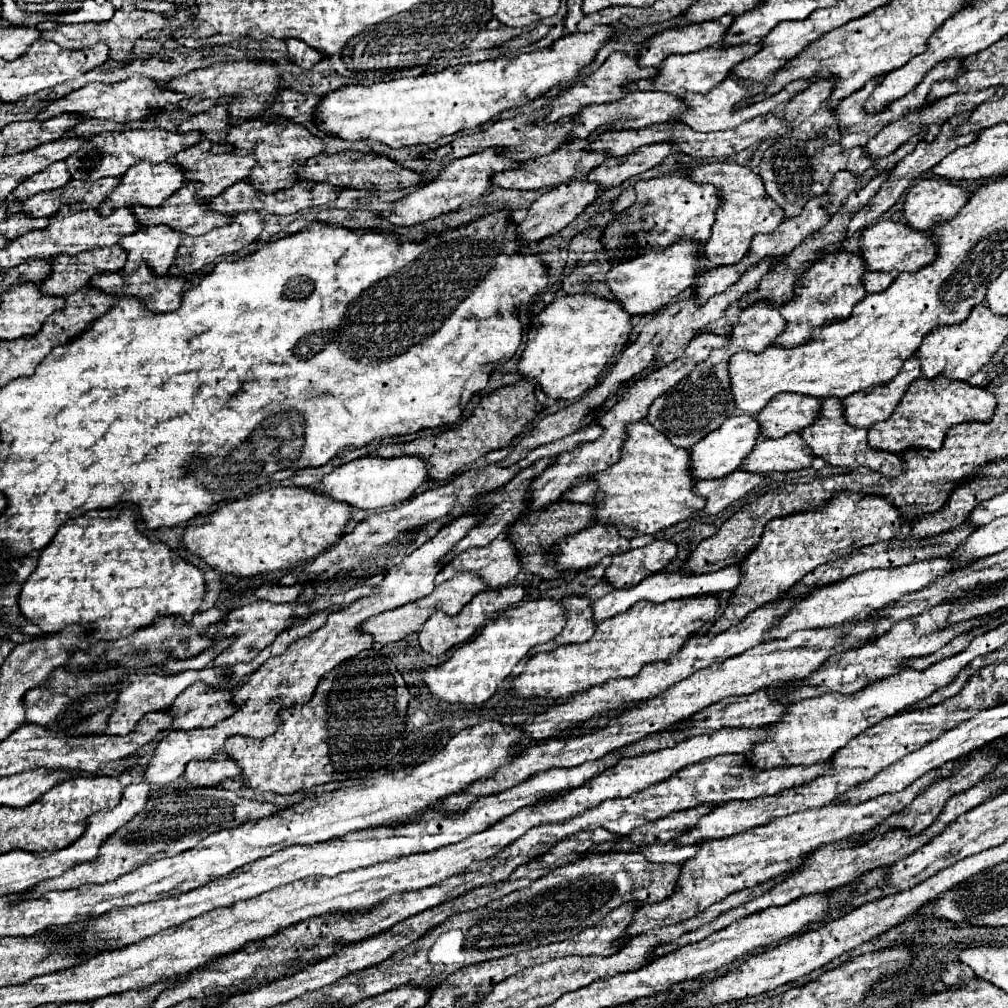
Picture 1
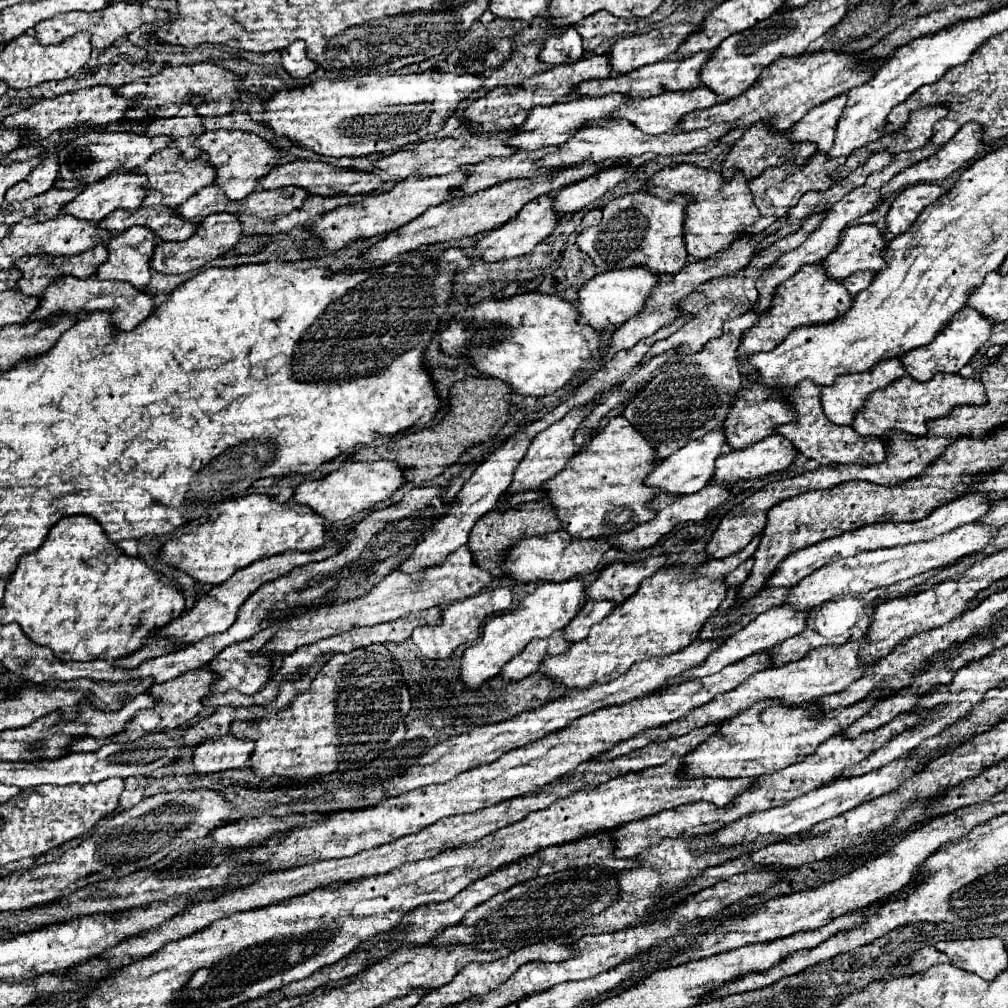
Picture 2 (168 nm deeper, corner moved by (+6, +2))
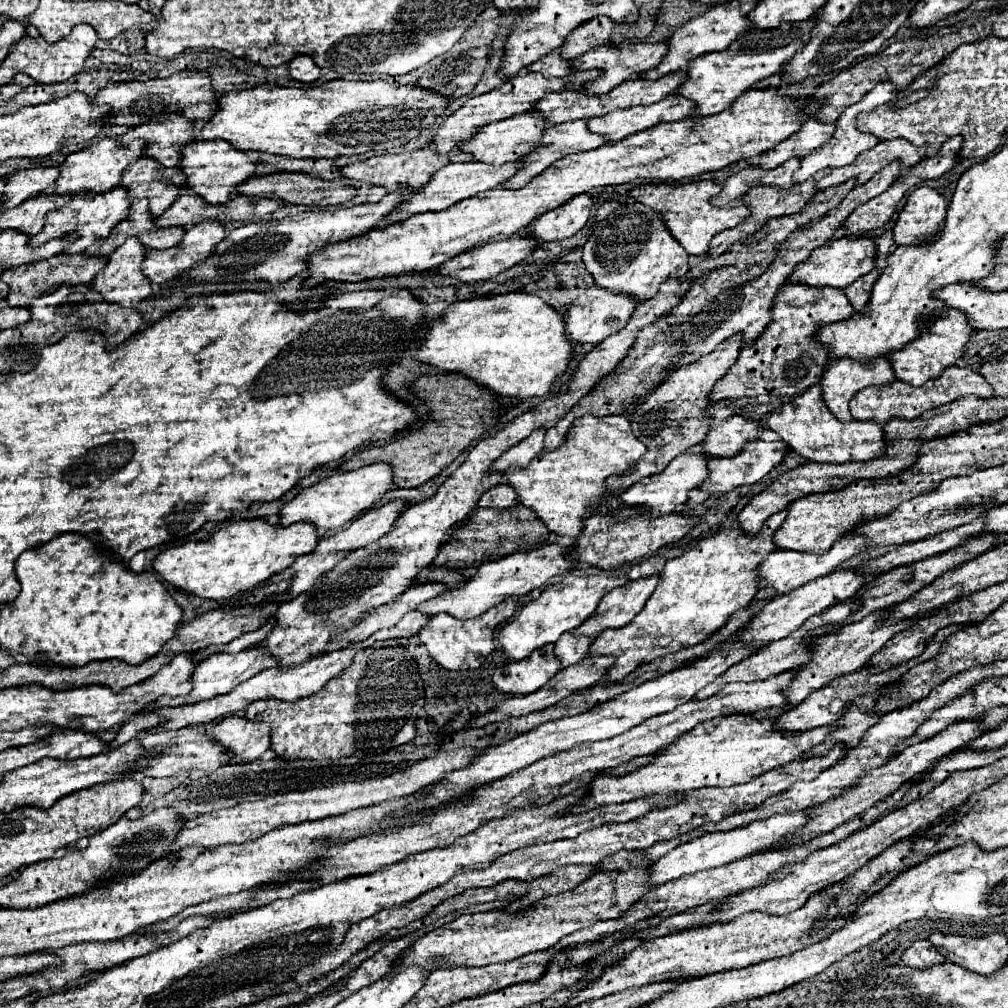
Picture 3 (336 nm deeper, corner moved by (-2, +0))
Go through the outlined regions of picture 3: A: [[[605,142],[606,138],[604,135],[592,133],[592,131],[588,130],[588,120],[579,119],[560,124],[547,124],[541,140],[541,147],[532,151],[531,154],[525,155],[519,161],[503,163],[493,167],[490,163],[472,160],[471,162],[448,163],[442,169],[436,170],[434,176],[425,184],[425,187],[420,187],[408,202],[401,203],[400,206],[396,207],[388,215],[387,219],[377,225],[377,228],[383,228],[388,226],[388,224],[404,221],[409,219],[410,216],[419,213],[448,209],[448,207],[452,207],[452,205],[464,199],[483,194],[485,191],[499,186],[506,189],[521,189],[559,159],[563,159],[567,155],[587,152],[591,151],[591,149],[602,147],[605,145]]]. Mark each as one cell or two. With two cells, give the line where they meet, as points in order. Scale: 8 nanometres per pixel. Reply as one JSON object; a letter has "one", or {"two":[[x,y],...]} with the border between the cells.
{"A":{"two":[[521,160],[515,173],[501,185]]}}

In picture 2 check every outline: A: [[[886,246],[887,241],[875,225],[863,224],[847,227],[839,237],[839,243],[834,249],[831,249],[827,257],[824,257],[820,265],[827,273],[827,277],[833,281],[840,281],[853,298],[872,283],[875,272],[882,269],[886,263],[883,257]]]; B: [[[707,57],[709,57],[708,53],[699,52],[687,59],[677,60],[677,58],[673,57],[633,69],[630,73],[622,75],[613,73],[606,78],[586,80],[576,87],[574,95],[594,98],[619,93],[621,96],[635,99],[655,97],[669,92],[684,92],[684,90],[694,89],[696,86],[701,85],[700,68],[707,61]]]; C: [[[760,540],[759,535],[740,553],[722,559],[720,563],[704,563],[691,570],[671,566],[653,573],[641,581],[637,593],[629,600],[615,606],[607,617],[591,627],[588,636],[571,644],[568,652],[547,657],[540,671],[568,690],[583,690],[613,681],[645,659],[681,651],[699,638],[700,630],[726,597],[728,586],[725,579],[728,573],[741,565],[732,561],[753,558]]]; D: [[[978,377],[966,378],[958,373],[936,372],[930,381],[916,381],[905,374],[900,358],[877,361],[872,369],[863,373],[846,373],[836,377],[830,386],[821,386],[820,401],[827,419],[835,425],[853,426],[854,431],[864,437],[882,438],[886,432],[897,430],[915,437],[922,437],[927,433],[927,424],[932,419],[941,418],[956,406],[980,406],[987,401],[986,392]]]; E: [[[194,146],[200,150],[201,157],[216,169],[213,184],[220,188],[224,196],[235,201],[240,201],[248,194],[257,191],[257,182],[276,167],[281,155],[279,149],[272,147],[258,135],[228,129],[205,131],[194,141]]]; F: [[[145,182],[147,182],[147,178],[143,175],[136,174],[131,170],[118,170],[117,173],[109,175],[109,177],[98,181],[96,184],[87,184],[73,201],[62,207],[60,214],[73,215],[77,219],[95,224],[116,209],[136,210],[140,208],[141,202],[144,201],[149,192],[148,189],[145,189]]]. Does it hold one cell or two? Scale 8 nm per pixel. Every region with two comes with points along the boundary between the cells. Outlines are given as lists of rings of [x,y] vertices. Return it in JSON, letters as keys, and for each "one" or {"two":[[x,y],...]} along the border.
{"A":{"two":[[875,271],[869,269],[856,270],[840,281]]},"B":"one","C":"one","D":{"two":[[904,373],[886,386],[877,388],[855,412],[850,423],[851,425]]},"E":"one","F":"one"}

